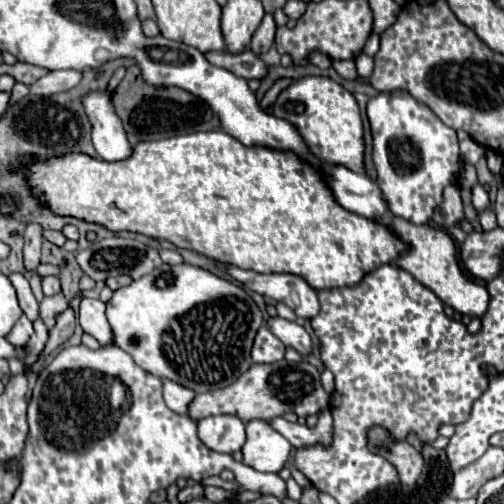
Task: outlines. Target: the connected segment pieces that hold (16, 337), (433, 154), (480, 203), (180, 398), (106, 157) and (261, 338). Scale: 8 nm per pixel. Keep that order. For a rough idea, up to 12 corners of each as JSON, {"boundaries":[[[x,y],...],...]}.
{"boundaries":[[[26,315],[10,331],[12,345],[26,345],[34,329]],[[408,91],[366,105],[388,211],[424,225],[460,173],[456,131]],[[474,185],[472,203],[476,211],[490,209],[488,193],[482,185]],[[164,379],[164,401],[186,415],[194,391]],[[110,95],[82,99],[92,143],[102,161],[132,155]],[[266,325],[254,339],[252,361],[284,359],[284,343]]]}

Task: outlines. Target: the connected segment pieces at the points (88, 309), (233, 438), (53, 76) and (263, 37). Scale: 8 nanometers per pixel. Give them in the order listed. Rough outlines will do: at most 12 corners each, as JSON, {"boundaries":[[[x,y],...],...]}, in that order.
{"boundaries":[[[80,297],[78,323],[100,345],[112,343],[106,305]],[[234,415],[196,421],[200,441],[218,453],[240,451],[244,423]],[[76,69],[50,71],[32,87],[32,95],[48,97],[76,87]],[[264,15],[256,29],[252,53],[268,53],[276,31],[274,17]]]}

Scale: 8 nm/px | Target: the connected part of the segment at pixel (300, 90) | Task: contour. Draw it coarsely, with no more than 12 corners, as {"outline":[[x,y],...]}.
{"outline":[[328,77],[272,103],[326,165],[364,173],[358,103]]}

